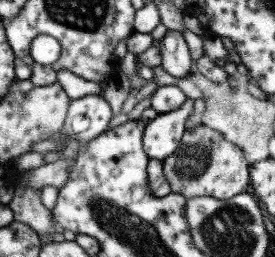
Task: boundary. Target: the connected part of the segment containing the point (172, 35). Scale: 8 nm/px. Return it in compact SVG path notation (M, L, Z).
M168 30L165 36L159 41L164 71L176 77L184 79L194 67L194 60L190 56L188 45L180 31Z

